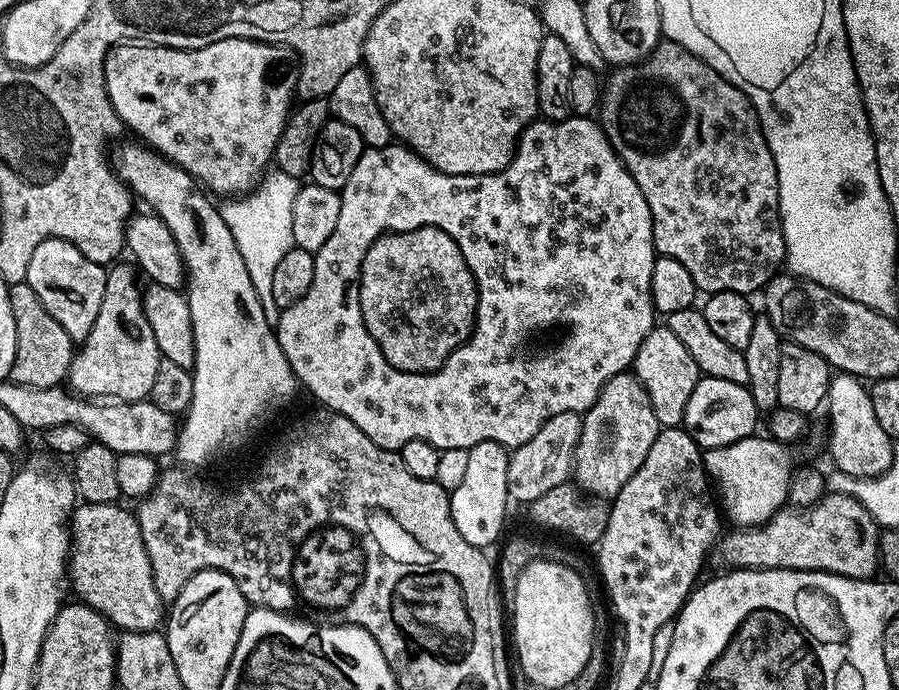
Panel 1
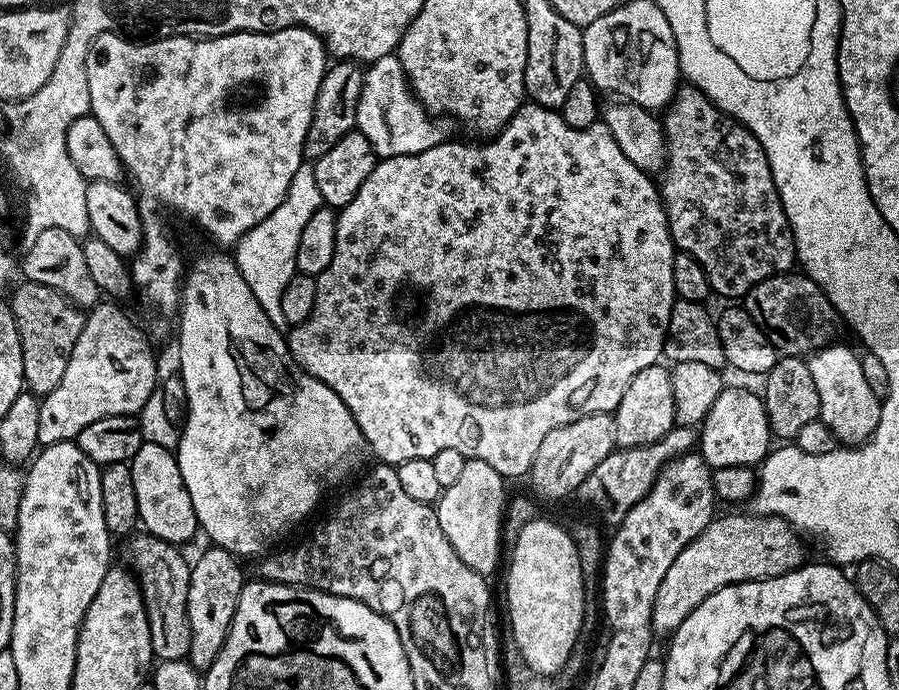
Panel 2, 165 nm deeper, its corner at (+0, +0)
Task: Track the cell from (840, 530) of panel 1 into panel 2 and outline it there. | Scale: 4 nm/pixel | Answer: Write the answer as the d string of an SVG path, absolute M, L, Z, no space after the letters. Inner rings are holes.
M717 515L706 530L702 530L702 534L674 558L670 570L666 570L666 578L662 578L662 586L658 586L658 594L654 594L652 630L657 637L667 637L675 632L703 600L710 598L710 594L731 584L769 580L793 572L805 563L801 533L791 524L781 516L751 515Z

